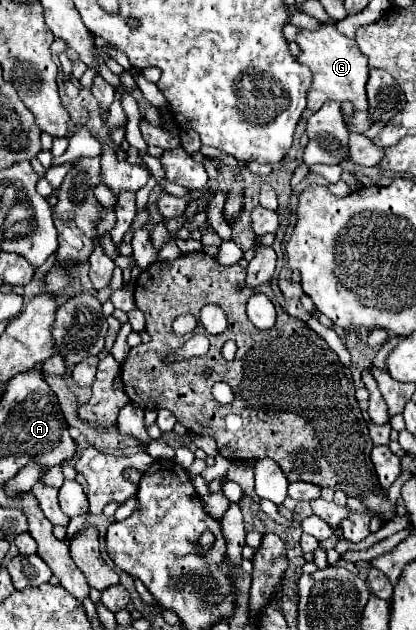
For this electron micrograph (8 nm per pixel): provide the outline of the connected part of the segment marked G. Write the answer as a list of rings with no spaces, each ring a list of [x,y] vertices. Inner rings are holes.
[[[323,23],[323,27],[319,27],[317,31],[301,31],[295,41],[301,47],[299,61],[307,65],[313,73],[313,85],[309,89],[307,109],[315,113],[327,101],[337,101],[337,103],[349,101],[353,103],[355,113],[347,115],[345,123],[351,133],[365,133],[373,125],[371,115],[367,115],[367,93],[365,93],[365,85],[369,79],[369,65],[367,57],[357,49],[355,39],[341,35],[333,23]]]

